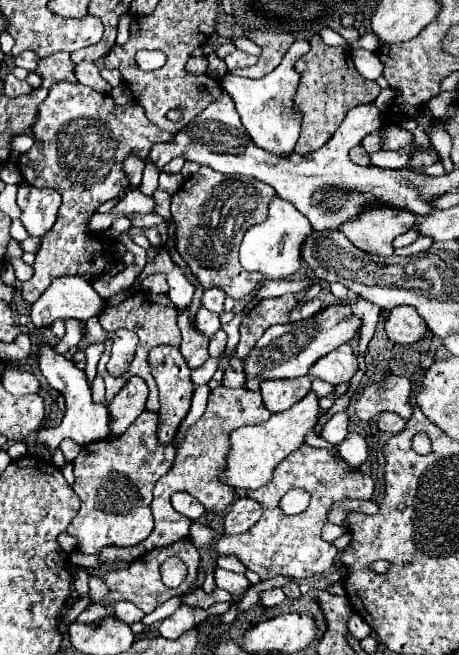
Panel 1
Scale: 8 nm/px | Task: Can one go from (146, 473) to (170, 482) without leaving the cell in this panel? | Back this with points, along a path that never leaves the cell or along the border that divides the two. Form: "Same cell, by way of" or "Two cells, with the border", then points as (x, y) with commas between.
Two cells, with the border (153, 518), (152, 512), (150, 512), (150, 504), (153, 500), (152, 492), (157, 481), (171, 469), (173, 459), (175, 458), (176, 446)

